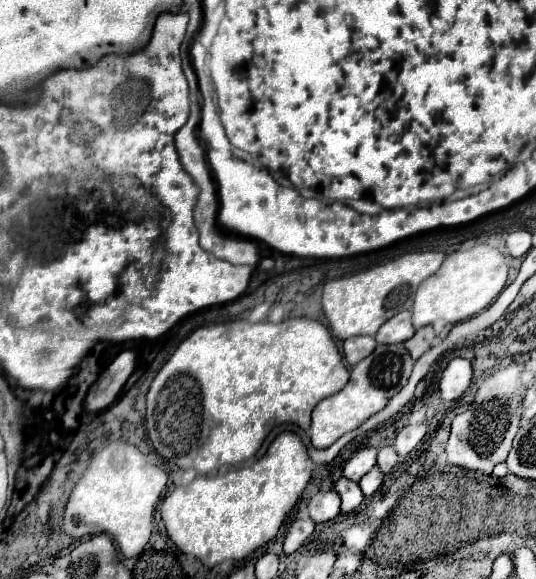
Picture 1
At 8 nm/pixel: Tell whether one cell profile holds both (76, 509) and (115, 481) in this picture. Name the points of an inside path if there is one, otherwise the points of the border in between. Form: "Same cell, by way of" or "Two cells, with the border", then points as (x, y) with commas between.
Same cell, by way of (100, 497)

